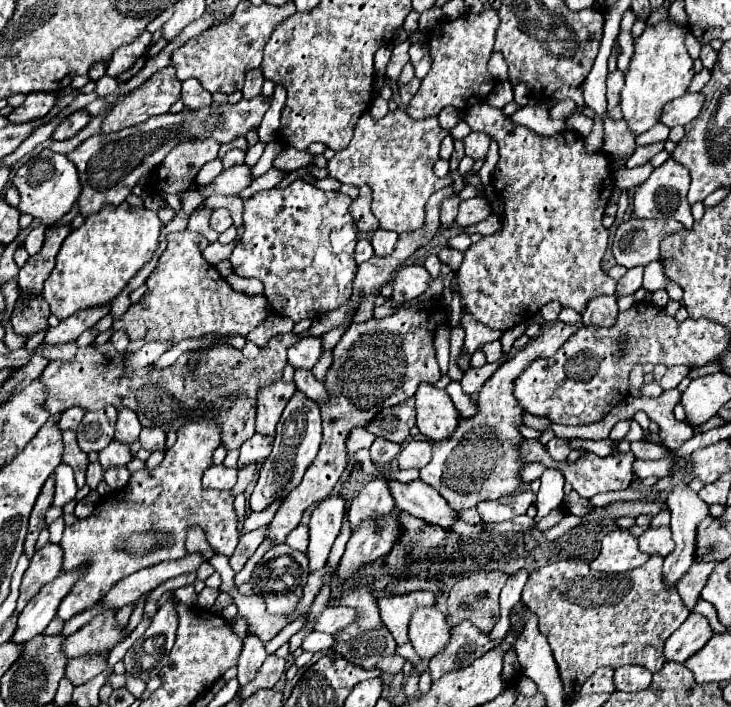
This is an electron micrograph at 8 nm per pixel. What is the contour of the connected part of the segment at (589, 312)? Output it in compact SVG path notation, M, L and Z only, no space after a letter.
M595 297L583 313L583 323L593 327L613 327L613 323L617 323L617 315L619 307L615 297Z

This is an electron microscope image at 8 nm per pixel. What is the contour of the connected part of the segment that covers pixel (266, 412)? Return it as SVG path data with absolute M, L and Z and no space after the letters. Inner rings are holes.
M279 381L267 387L261 387L257 393L257 431L261 435L275 437L275 427L281 419L281 413L295 393L295 385Z

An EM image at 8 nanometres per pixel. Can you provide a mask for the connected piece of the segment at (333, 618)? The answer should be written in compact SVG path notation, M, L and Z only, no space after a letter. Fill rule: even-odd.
M327 607L317 617L315 631L337 633L341 631L341 627L347 627L347 623L351 623L353 619L357 619L357 611L353 611L353 607Z

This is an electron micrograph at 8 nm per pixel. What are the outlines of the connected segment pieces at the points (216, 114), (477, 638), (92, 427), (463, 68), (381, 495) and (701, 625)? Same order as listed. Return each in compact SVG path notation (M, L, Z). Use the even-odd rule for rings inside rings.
M259 95L251 101L241 99L235 105L213 103L209 107L197 109L197 111L185 109L181 113L153 115L153 119L147 119L145 123L139 123L133 127L125 127L117 133L109 133L109 135L99 133L99 135L89 137L75 151L67 153L67 157L73 159L73 163L79 169L83 193L81 193L77 205L79 205L81 215L89 217L89 215L101 211L105 205L111 205L113 201L123 203L133 193L133 187L139 183L139 179L147 177L165 159L165 155L173 147L177 147L177 143L181 143L181 141L213 137L223 145L223 143L235 141L237 137L245 137L247 131L251 131L251 129L259 129L265 111L271 105L271 99L273 97Z
M469 621L459 623L451 629L451 641L445 647L445 651L429 661L431 679L437 681L441 675L453 669L471 665L477 657L485 655L497 643L499 641L489 641L489 637L481 633L477 627L473 627Z
M103 407L99 411L85 413L83 421L77 427L79 447L85 453L101 451L103 447L107 447L115 435L115 421L117 421L115 407Z
M485 9L481 13L467 11L459 19L439 21L435 29L429 31L427 47L433 59L431 71L421 81L419 91L407 105L407 115L411 119L423 119L429 115L439 115L447 105L455 109L467 109L475 103L485 101L489 91L495 85L495 79L487 73L487 61L493 51L495 29L499 27L499 15L495 9Z
M375 479L367 483L351 503L351 511L349 511L351 533L355 531L355 527L363 523L363 519L373 519L373 517L377 519L381 515L389 515L393 509L395 509L395 503L389 493L387 481Z
M691 613L685 623L673 631L673 635L667 639L663 655L667 661L681 661L685 663L691 655L695 655L709 639L713 631L707 623L707 619L699 613Z

